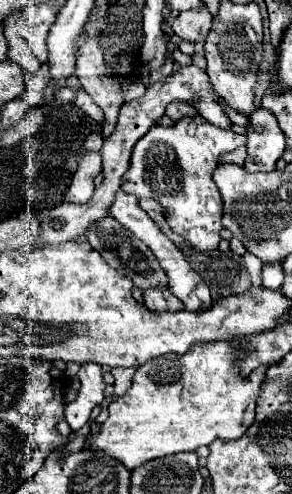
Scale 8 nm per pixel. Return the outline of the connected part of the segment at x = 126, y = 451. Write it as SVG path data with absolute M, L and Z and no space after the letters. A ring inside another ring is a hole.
M231 341L197 345L183 357L169 353L147 361L135 371L129 391L109 405L109 417L101 433L91 437L91 449L105 451L133 471L155 457L195 451L215 439L239 439L255 419L257 397L271 365L261 365L247 377L241 377L237 365L237 349Z

